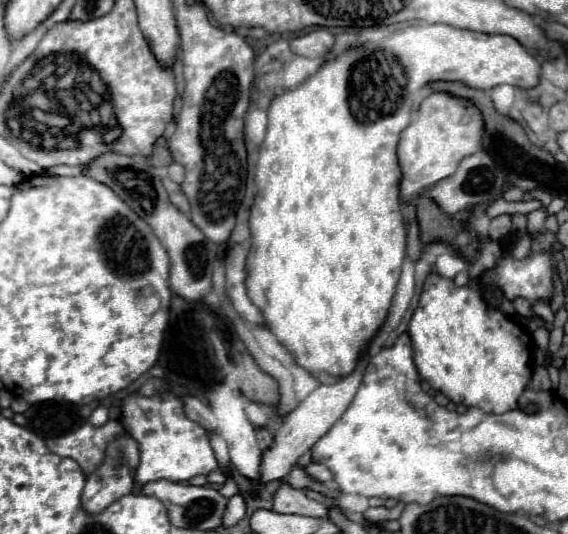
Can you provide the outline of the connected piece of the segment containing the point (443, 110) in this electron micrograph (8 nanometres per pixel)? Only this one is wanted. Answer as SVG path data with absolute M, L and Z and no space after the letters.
M432 93L432 95L428 95L422 101L416 119L410 123L410 127L406 127L400 133L400 143L398 143L398 159L400 159L400 169L402 169L400 197L406 199L406 201L416 201L418 195L426 187L438 183L444 177L450 177L456 171L458 163L466 155L472 155L474 151L478 151L482 147L482 133L484 133L484 119L482 119L482 113L478 111L478 107L474 105L474 101L452 95L452 93Z

